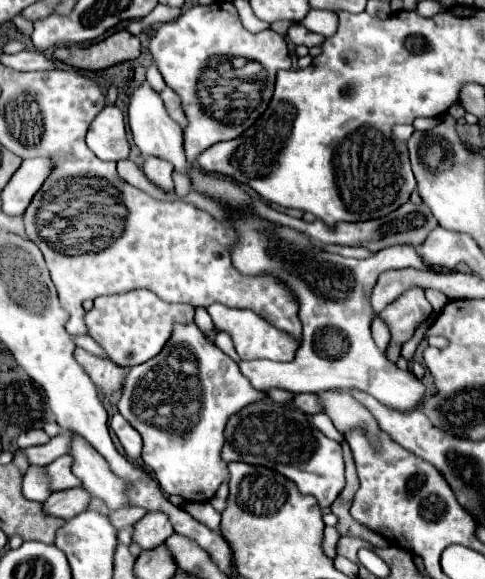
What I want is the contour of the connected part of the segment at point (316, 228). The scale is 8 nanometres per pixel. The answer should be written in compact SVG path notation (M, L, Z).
M252 200L252 206L256 206L256 214L260 214L260 218L268 218L268 222L280 222L280 226L292 226L294 230L300 230L302 234L312 236L314 240L322 242L322 244L342 244L342 246L364 246L370 252L378 252L386 246L394 246L394 244L412 244L412 246L420 246L424 242L424 238L428 236L430 230L434 230L438 226L436 218L430 214L430 210L424 204L412 204L406 202L404 206L400 206L400 210L394 210L392 214L378 218L378 220L368 220L368 222L338 222L334 228L326 226L324 222L316 220L312 224L286 216L282 212L272 210L266 202L262 200Z

